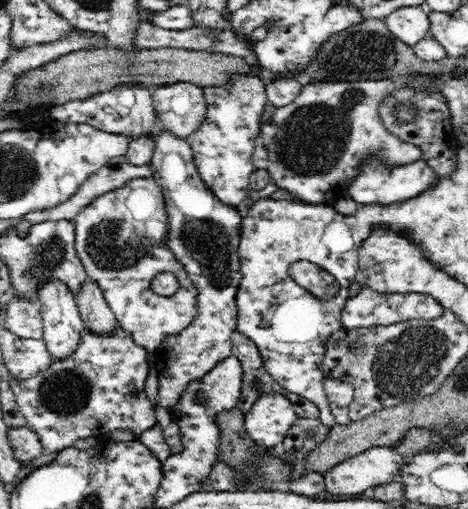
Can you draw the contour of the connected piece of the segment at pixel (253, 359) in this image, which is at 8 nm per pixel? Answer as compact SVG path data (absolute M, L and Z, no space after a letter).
M237 330L232 332L231 341L231 355L241 362L243 368L241 395L236 406L240 412L246 414L262 394L286 393L267 371L255 341L240 334Z

